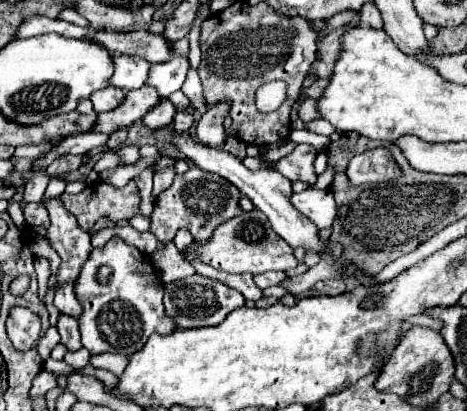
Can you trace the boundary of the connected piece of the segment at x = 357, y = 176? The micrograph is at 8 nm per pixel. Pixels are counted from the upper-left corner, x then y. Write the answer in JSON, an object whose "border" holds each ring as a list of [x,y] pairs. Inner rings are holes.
{"border":[[[378,147],[356,155],[348,163],[346,173],[352,185],[362,185],[362,183],[384,183],[384,181],[396,179],[400,177],[402,171],[396,165],[390,151],[384,147]]]}

